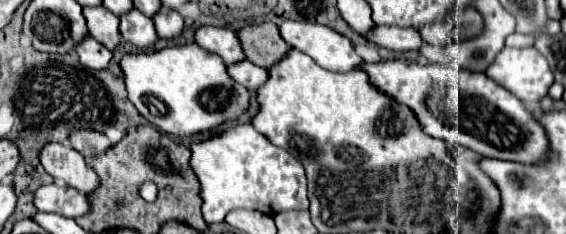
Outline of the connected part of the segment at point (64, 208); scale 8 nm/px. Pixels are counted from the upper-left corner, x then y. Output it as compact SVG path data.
M43 185L35 193L35 205L45 213L59 213L63 217L81 217L91 211L91 199L67 185Z

